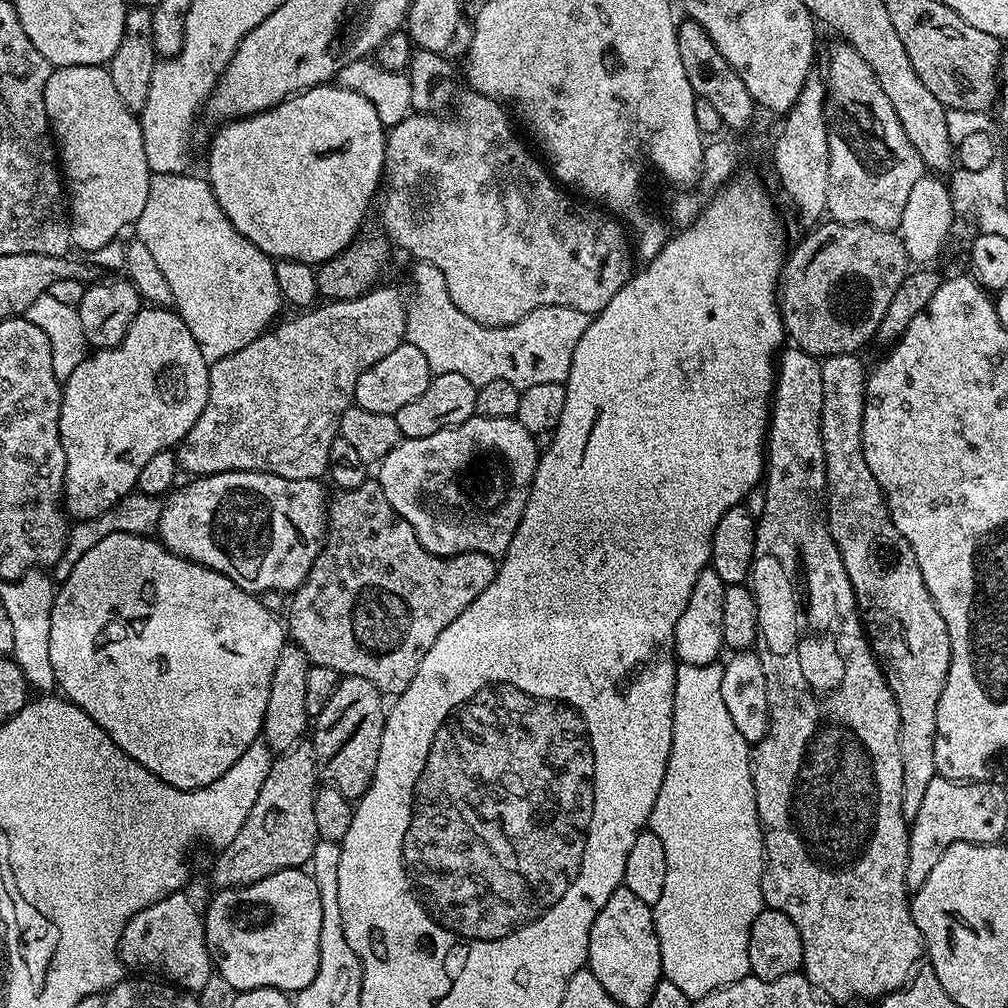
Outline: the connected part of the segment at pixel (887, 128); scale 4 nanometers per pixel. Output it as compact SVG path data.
M836 42L836 45L828 52L828 76L826 75L824 113L828 119L828 145L830 146L830 182L828 183L827 215L831 219L837 220L839 224L869 224L875 228L899 229L902 209L906 207L906 197L909 196L911 188L914 187L914 182L918 182L918 178L925 175L926 169L922 158L918 154L918 150L914 150L914 146L910 146L910 142L902 142L900 134L906 134L906 130L902 130L902 122L898 122L898 114L894 114L894 106L890 106L890 98L886 98L882 86L878 86L878 78L874 74L874 70L870 70L870 66L866 66L866 62L862 62L862 58L858 53L843 42Z

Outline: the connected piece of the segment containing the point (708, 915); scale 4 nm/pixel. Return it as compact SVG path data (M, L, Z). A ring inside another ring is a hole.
M719 663L706 666L690 666L680 664L676 670L676 693L674 694L674 714L672 715L672 753L666 766L666 774L662 778L662 786L658 790L658 798L654 802L654 810L650 814L647 827L658 838L662 838L662 846L666 846L666 882L662 886L662 898L652 908L652 921L656 923L656 933L660 943L660 971L663 979L674 982L682 994L686 994L693 1002L700 1000L719 988L725 988L743 980L749 975L748 971L748 939L750 926L754 918L765 908L764 895L762 894L762 878L764 877L764 832L760 829L760 819L754 798L754 782L752 781L752 758L750 745L730 719L726 710L726 702L722 698L723 667Z

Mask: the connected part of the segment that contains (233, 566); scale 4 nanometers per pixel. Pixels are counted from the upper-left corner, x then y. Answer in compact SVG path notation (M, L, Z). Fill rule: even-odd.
M219 472L189 481L167 493L160 510L158 539L169 552L214 570L253 594L268 591L291 594L306 582L324 548L328 530L326 496L324 500L320 480L291 480L272 472Z

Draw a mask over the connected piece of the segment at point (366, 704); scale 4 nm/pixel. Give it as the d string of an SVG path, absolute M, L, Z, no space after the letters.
M346 676L336 685L330 702L314 717L310 743L316 752L316 774L327 787L353 802L372 784L386 719L386 700L366 678Z

